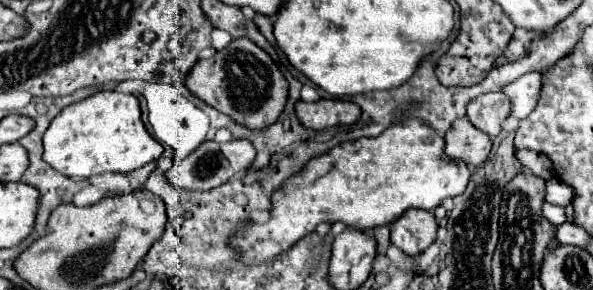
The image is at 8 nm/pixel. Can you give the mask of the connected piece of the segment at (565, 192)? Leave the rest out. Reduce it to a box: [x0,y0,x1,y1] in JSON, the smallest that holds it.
[546,177,574,207]

